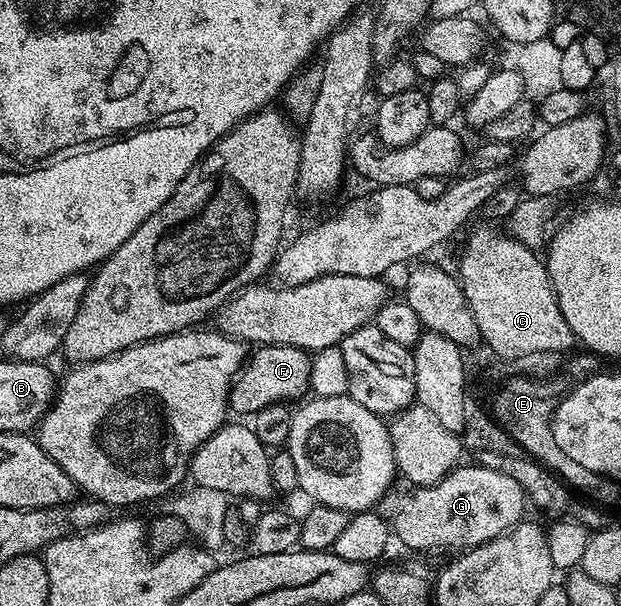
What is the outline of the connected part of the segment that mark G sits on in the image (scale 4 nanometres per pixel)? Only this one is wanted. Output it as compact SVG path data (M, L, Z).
M474 464L456 465L440 482L431 486L421 486L412 489L411 495L404 497L399 505L393 521L393 534L400 538L411 550L455 550L462 552L471 550L486 542L488 538L495 538L499 534L506 534L515 525L515 514L525 512L525 495L521 484L513 480L513 476L505 476L501 472L487 470L484 466Z

